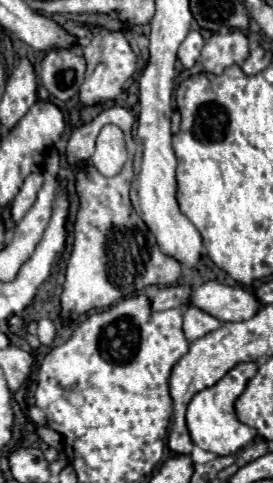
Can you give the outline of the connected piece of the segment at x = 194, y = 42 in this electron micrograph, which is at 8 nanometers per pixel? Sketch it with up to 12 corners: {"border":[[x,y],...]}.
{"border":[[190,30],[178,60],[192,68],[204,46],[202,34]]}

